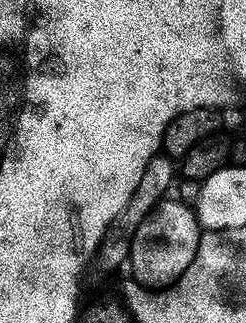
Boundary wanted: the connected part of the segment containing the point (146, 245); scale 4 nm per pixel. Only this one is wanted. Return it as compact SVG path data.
M173 196L164 197L139 224L131 239L128 269L135 278L135 284L148 290L162 290L170 287L183 276L196 256L197 246L203 235L202 227L194 209Z

